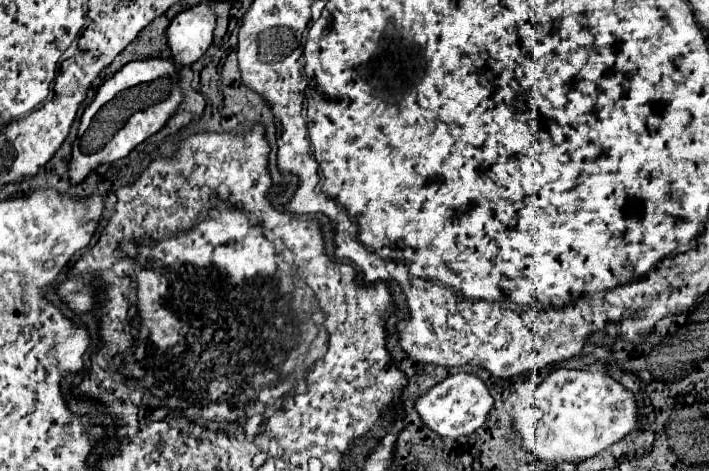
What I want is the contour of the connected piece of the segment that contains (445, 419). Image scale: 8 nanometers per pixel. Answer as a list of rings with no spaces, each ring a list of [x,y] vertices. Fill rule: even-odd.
[[[459,372],[453,374],[449,378],[445,378],[443,382],[439,382],[437,386],[433,386],[425,396],[421,396],[415,404],[421,420],[439,436],[447,436],[447,438],[459,438],[459,436],[469,436],[473,434],[477,428],[481,428],[493,408],[493,398],[485,386],[485,382],[475,376],[475,374],[467,374],[467,372]]]

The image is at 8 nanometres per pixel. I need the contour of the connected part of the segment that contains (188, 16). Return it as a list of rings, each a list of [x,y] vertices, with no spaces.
[[[209,2],[177,14],[165,30],[173,64],[193,64],[213,42],[215,14]]]

